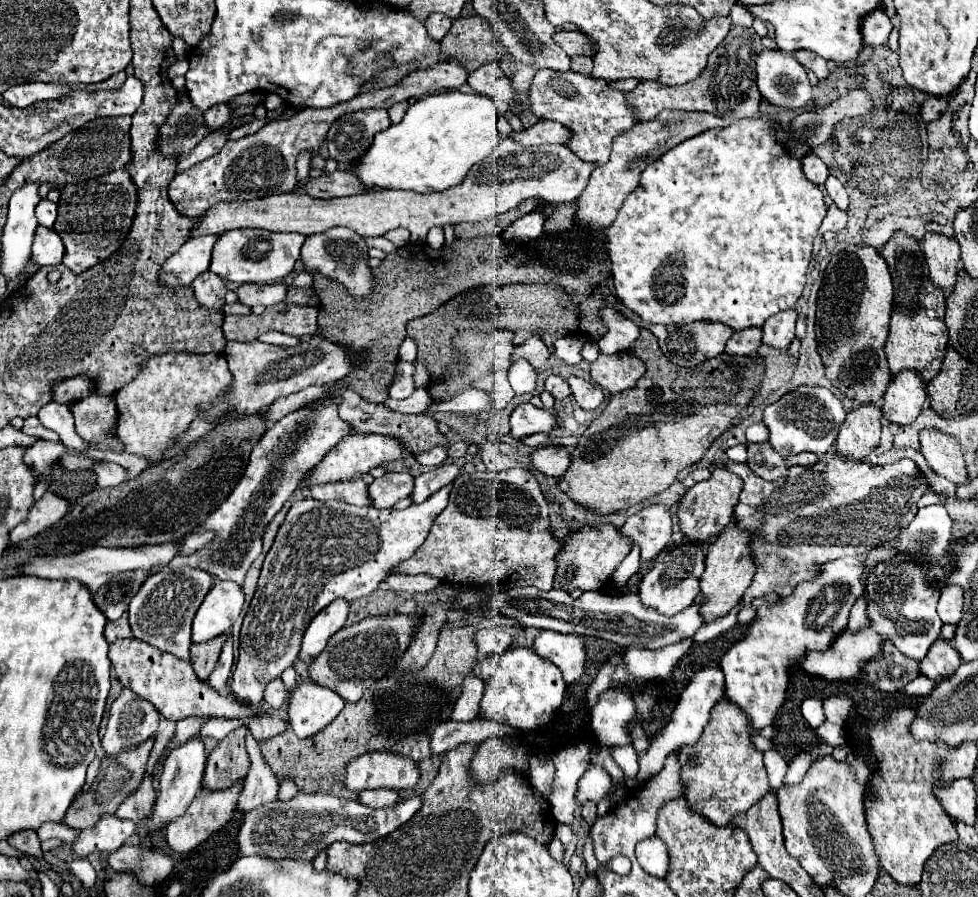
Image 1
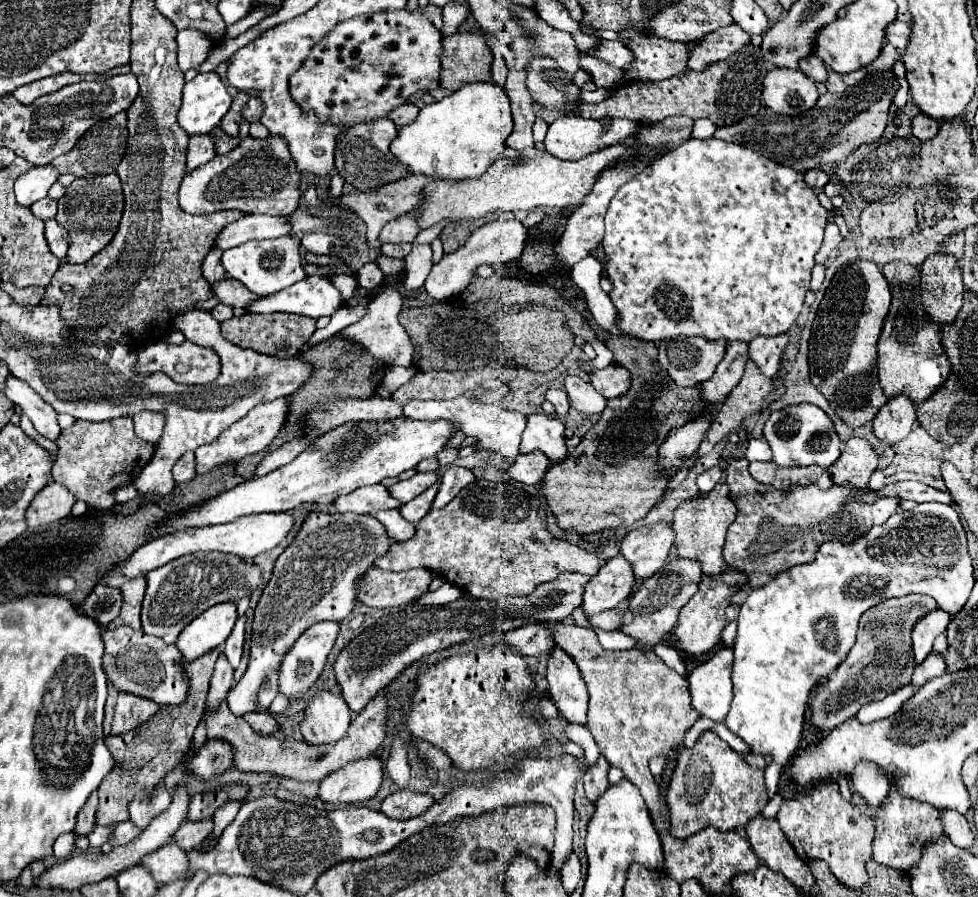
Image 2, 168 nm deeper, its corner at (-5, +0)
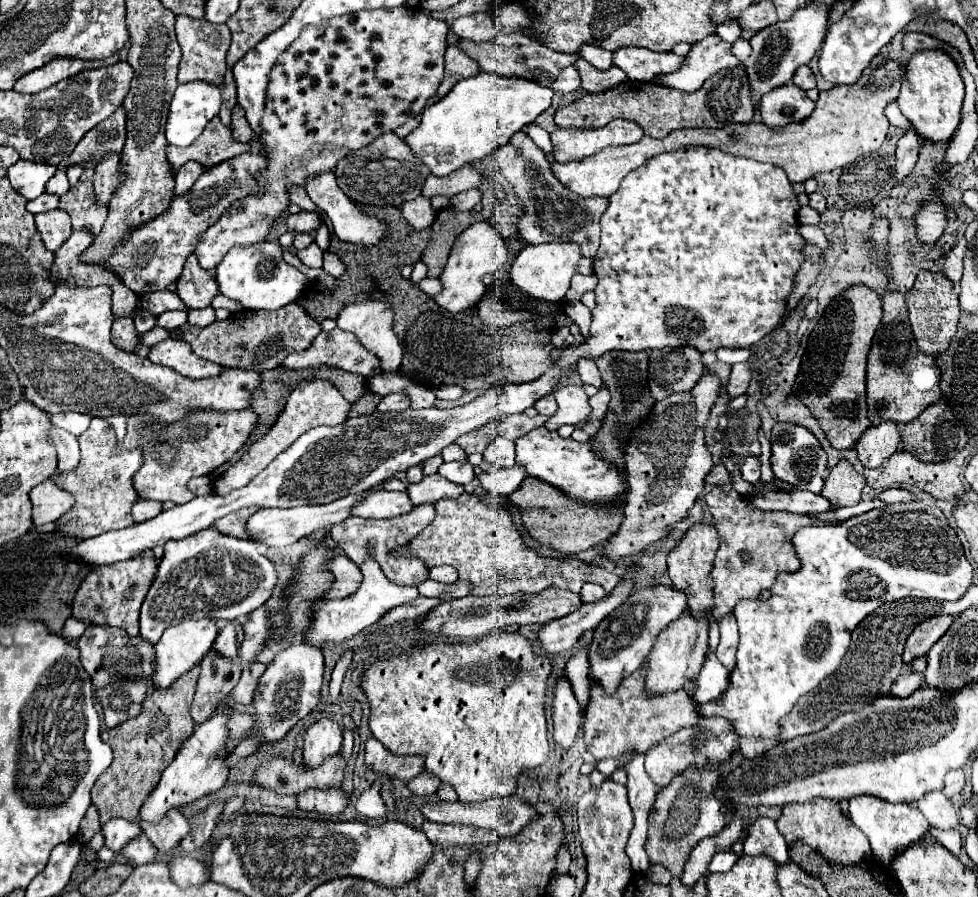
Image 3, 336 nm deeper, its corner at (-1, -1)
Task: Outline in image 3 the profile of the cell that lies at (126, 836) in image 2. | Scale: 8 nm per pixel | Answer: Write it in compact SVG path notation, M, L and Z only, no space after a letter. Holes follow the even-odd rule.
M141 836L133 842L129 842L123 852L121 852L129 862L141 866L141 864L151 864L157 860L157 848L149 842L147 836Z

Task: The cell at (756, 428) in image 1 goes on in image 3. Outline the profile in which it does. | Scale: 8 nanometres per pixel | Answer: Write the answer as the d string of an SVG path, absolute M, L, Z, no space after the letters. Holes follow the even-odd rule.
M749 456L749 458L745 458L743 460L743 464L741 464L741 478L745 480L745 482L749 482L749 484L757 484L759 482L759 458L757 456Z

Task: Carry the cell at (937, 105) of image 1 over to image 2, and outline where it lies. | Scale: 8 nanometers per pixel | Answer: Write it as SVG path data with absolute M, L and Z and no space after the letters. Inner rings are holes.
M919 113L913 117L913 135L921 141L927 141L927 139L933 139L939 131L939 121L925 115L925 113Z

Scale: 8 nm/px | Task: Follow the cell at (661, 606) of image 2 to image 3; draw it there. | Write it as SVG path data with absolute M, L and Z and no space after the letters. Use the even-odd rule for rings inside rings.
M653 586L653 588L643 588L633 592L615 612L611 612L593 632L593 640L587 646L587 658L589 658L589 680L595 680L607 694L613 694L623 678L633 674L635 670L641 668L641 664L647 658L647 652L651 650L651 644L655 644L655 636L663 632L673 620L677 620L687 608L687 600L683 592L673 592L673 588L667 586Z

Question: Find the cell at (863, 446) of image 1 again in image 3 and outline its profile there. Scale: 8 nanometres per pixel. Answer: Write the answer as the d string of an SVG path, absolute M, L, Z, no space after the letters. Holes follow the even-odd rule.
M839 462L835 468L829 470L821 494L829 500L831 508L841 508L859 504L863 488L865 476L857 474L849 462Z

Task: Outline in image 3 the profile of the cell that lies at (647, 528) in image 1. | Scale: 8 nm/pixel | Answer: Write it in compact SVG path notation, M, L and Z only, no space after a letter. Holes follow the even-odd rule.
M633 572L627 574L627 578L621 580L621 584L607 594L605 598L593 602L593 604L583 604L575 612L549 622L539 630L539 642L547 654L559 654L571 650L579 636L587 630L593 630L607 614L611 614L633 590Z

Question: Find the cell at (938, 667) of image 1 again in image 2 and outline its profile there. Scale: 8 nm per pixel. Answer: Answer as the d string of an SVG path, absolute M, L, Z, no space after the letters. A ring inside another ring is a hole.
M931 653L921 665L915 667L915 673L913 673L913 679L911 683L915 687L921 687L923 683L927 683L929 679L933 677L939 677L947 671L947 665L945 665L945 657L941 653Z

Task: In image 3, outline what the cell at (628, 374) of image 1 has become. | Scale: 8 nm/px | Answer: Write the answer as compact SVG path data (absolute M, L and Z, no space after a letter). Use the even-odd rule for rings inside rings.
M601 388L595 396L591 396L591 398L589 398L589 404L591 404L591 414L589 414L589 418L587 418L585 422L575 424L575 428L581 428L583 424L587 424L587 422L591 422L591 420L603 420L605 412L607 412L607 404L609 404L609 392L607 392L607 388Z

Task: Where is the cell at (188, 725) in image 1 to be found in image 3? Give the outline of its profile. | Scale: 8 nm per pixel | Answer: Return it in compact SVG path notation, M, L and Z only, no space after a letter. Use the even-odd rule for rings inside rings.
M227 622L225 628L219 632L213 648L215 648L217 652L223 652L223 656L233 656L233 658L237 658L237 656L239 656L239 650L237 650L235 634L237 634L235 624L233 624L233 622Z

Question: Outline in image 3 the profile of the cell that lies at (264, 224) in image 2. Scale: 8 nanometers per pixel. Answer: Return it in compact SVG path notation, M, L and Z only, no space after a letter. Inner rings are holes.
M301 210L301 212L285 218L285 228L289 232L311 232L311 230L319 230L321 224L323 224L321 212Z

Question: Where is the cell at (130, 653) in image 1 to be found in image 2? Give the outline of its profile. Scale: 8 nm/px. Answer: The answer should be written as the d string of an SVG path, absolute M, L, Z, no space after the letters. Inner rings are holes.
M117 627L115 631L103 631L105 639L105 671L107 679L125 693L133 693L155 701L157 705L183 705L187 699L187 673L183 665L183 655L177 647L163 643L159 637L151 637L143 631L133 631L131 627Z

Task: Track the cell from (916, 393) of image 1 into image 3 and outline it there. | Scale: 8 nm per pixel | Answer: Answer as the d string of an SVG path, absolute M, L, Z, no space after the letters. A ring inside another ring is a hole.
M883 422L875 428L867 428L861 440L855 444L857 456L865 468L881 466L899 448L899 426Z

